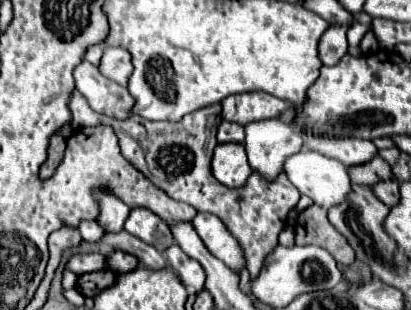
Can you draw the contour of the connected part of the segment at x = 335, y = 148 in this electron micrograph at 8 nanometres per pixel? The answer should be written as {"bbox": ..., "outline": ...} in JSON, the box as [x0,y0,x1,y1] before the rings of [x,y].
{"bbox":[294,123,378,167],"outline":[[[294,123],[294,129],[302,135],[304,145],[308,149],[314,149],[322,155],[338,159],[340,163],[344,163],[348,167],[364,165],[378,155],[378,149],[372,141],[364,141],[364,139],[312,139],[312,135],[304,135],[304,131],[300,131],[300,127],[296,127],[296,123]]]}

